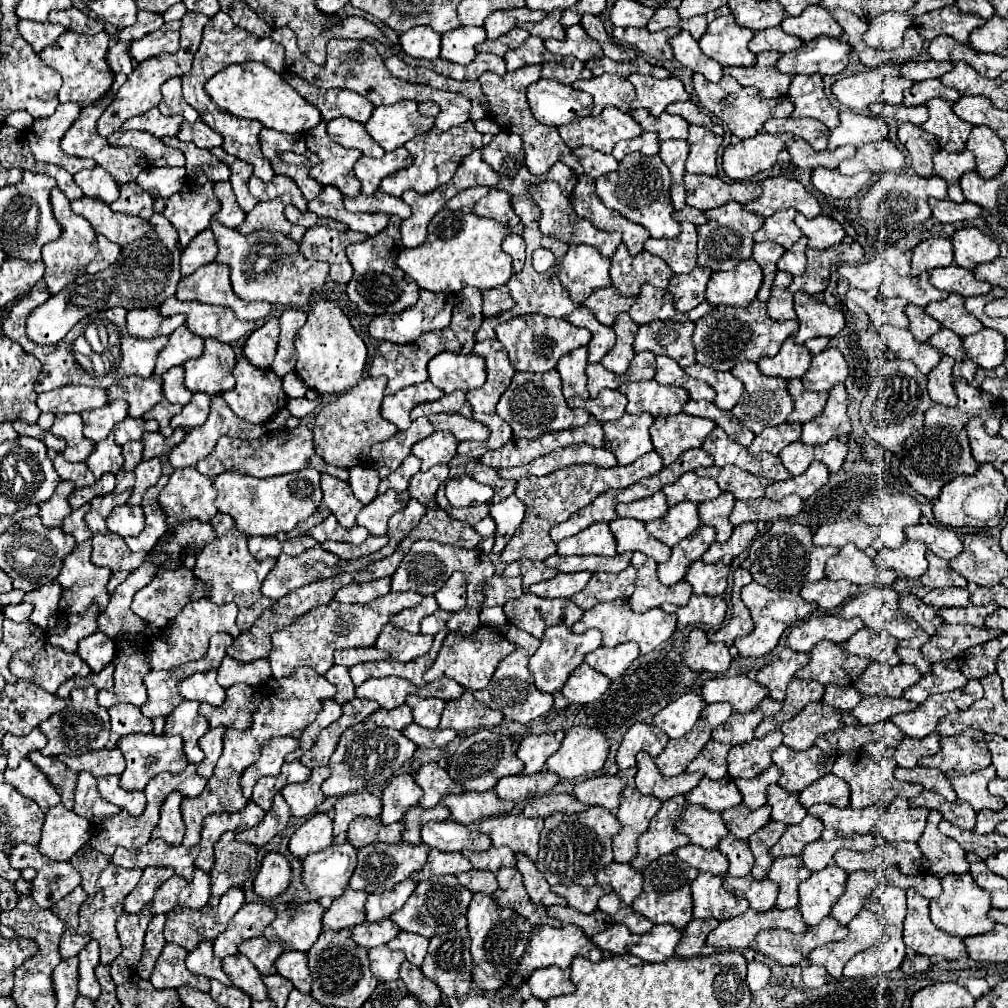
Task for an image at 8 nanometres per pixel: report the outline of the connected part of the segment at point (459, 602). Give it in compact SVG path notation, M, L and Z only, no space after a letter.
M454 573L442 589L434 595L440 609L444 611L460 611L466 607L466 579L462 573Z

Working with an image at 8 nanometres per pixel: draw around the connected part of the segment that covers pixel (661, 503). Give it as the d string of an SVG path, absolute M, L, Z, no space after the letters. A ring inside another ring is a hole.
M660 491L652 497L646 497L642 501L632 501L632 503L620 503L616 505L616 513L620 517L630 517L630 519L638 519L638 521L654 521L654 519L662 519L668 513L668 503L666 503L666 495Z

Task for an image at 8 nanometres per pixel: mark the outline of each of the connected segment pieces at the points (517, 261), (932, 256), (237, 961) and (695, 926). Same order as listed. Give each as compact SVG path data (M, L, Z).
M506 235L504 241L502 241L502 249L514 259L514 273L522 271L522 267L524 267L524 255L526 255L524 239L520 235Z
M926 239L914 247L912 253L912 271L910 275L916 277L924 271L932 271L936 267L952 265L952 241L950 239Z
M242 953L224 957L222 959L222 969L230 977L230 981L234 983L234 987L238 987L240 991L248 993L254 1001L268 999L266 985L262 983L258 969Z
M692 919L684 931L682 931L682 939L676 947L676 955L678 957L698 957L702 955L702 947L706 941L706 935L718 925L716 919Z

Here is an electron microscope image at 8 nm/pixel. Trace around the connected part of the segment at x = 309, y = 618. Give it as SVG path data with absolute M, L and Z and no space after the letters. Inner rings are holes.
M416 591L404 593L388 593L372 603L366 605L346 605L346 603L328 603L304 613L296 623L288 625L282 631L272 633L272 651L270 651L270 665L272 675L276 679L284 679L292 675L298 667L312 667L318 673L326 673L334 665L334 651L346 647L372 647L382 631L382 627L390 621L390 617L402 609L410 609L422 603L422 595Z

